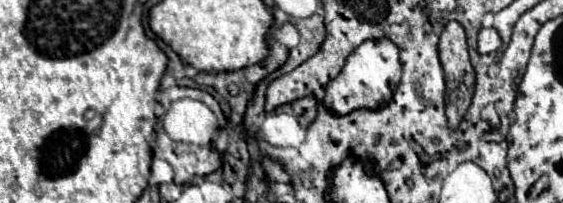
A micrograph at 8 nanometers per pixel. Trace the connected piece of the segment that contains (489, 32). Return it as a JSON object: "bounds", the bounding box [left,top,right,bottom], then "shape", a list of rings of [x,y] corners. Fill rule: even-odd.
{"bounds":[478,28,502,54],"shape":[[[482,28],[478,34],[478,52],[490,54],[496,52],[502,46],[502,40],[494,28]]]}

